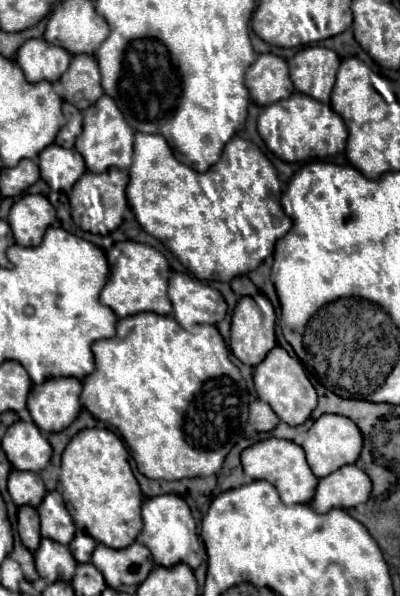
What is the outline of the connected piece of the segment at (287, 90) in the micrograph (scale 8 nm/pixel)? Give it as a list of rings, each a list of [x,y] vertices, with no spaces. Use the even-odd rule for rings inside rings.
[[[272,53],[258,55],[252,67],[248,67],[244,83],[252,101],[258,105],[270,105],[280,99],[288,99],[288,95],[294,91],[286,61]]]

